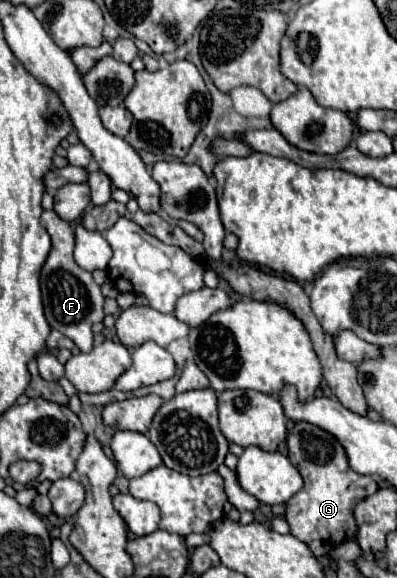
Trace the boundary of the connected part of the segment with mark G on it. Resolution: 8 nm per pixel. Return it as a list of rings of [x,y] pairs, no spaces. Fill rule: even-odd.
[[[297,422],[287,434],[287,450],[291,464],[301,472],[305,482],[303,488],[291,500],[287,500],[285,520],[291,534],[307,544],[317,538],[329,542],[331,546],[353,540],[357,534],[353,510],[363,498],[377,492],[379,486],[375,480],[371,476],[353,472],[347,462],[345,448],[339,444],[339,440],[315,424]]]

